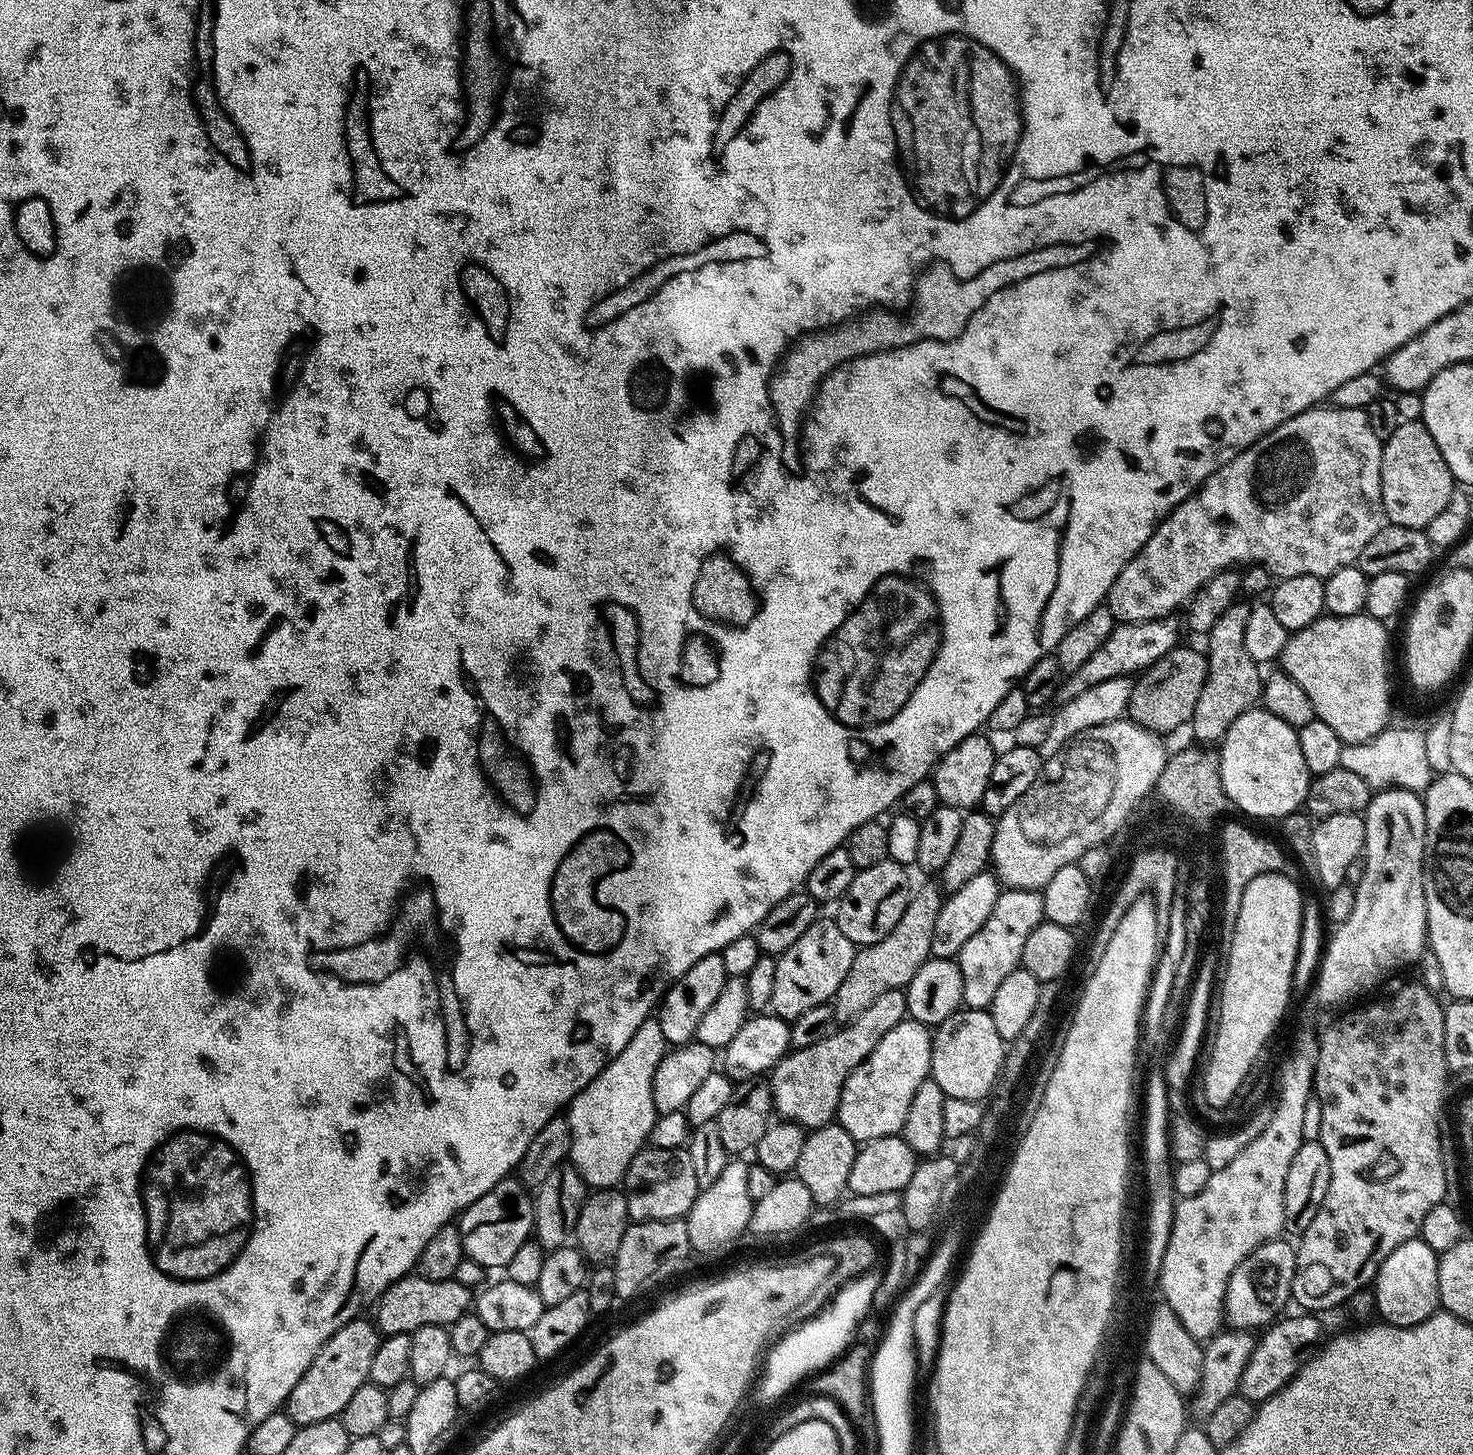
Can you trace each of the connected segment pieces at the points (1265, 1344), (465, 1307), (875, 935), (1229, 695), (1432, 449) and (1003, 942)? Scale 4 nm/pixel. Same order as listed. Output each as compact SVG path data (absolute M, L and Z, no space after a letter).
M1316 1314L1300 1315L1304 1316L1285 1315L1277 1319L1263 1329L1262 1335L1257 1339L1254 1354L1250 1354L1246 1370L1242 1370L1239 1390L1239 1395L1250 1398L1252 1404L1258 1406L1262 1401L1278 1394L1278 1390L1282 1390L1282 1386L1295 1378L1300 1367L1307 1360L1311 1360L1321 1347L1320 1335L1324 1332L1323 1326L1320 1325L1321 1317Z
M418 1274L403 1276L394 1282L375 1301L374 1323L381 1337L394 1334L410 1334L422 1326L447 1326L458 1322L458 1318L469 1315L474 1304L473 1289L462 1286L457 1280L431 1280Z
M887 859L878 862L878 866L870 866L857 871L854 882L846 886L846 894L835 905L834 919L838 930L850 938L857 946L882 942L894 926L898 926L898 918L902 918L902 910L906 910L908 899L914 891L914 884L908 881L909 869L903 864Z
M1237 602L1230 606L1230 610L1226 610L1226 614L1222 614L1222 618L1218 618L1218 622L1214 622L1214 626L1206 634L1208 673L1206 674L1206 682L1202 686L1202 694L1198 694L1198 702L1194 705L1194 714L1190 721L1192 736L1196 739L1193 741L1199 742L1201 745L1219 745L1224 739L1226 730L1230 730L1230 726L1234 726L1236 719L1242 713L1250 711L1251 708L1255 708L1261 703L1262 668L1261 665L1254 662L1254 658L1250 658L1250 654L1246 650L1246 621L1248 619L1250 619L1249 605Z
M1405 420L1398 430L1383 441L1382 450L1382 506L1387 523L1407 528L1427 529L1433 518L1442 514L1446 502L1450 502L1454 481L1438 442L1430 438L1430 430L1420 420Z
M1004 888L990 918L962 946L958 963L962 970L963 1007L983 1008L994 1002L994 994L1014 969L1020 967L1022 949L1026 947L1026 937L1034 931L1034 926L1043 924L1044 897L1039 891L1030 888Z

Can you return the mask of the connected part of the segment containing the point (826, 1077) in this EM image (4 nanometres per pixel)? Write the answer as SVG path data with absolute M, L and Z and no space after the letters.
M905 989L886 990L886 994L874 998L858 1018L848 1024L841 1024L822 1042L814 1042L814 1046L797 1048L782 1057L770 1073L772 1085L772 1107L780 1120L788 1120L799 1124L805 1130L821 1128L824 1124L833 1123L837 1119L842 1098L842 1086L846 1078L858 1067L908 1016L908 997Z

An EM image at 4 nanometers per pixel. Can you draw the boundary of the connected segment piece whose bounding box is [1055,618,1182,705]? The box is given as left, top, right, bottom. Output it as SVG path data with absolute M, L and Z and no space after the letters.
M1176 618L1147 620L1141 624L1117 623L1110 638L1106 638L1106 642L1098 646L1098 651L1079 670L1069 672L1061 679L1056 691L1055 703L1062 705L1070 702L1078 698L1078 694L1090 690L1090 686L1098 686L1098 682L1110 682L1110 678L1119 676L1132 678L1144 672L1154 662L1158 662L1158 658L1162 658L1171 648L1181 643L1180 628L1182 632L1181 621L1179 624Z

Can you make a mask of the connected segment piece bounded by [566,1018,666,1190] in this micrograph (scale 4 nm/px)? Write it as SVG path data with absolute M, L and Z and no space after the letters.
M654 1018L642 1022L638 1030L634 1030L634 1038L626 1042L626 1050L618 1054L593 1080L572 1099L566 1112L566 1119L572 1131L572 1151L570 1163L578 1170L585 1185L589 1189L615 1188L621 1183L630 1166L630 1162L640 1149L649 1143L648 1135L658 1115L654 1106L652 1083L654 1070L658 1062L662 1062L666 1045L662 1038L662 1026Z

